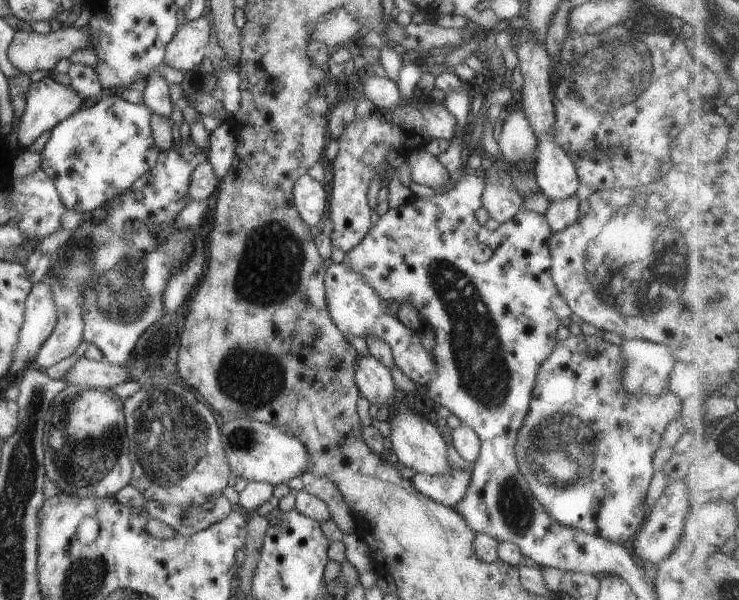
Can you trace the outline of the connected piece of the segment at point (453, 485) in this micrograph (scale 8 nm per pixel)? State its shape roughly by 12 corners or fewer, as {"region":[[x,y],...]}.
{"region":[[473,469],[410,480],[432,500],[455,507],[466,494]]}

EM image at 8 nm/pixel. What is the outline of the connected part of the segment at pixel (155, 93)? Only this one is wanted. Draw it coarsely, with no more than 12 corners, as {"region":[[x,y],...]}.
{"region":[[160,67],[152,70],[143,92],[144,105],[174,124],[169,84]]}

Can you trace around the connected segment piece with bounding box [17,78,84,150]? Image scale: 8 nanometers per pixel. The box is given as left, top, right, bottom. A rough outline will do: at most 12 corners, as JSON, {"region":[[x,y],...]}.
{"region":[[52,78],[33,82],[20,118],[18,145],[80,108],[84,98]]}

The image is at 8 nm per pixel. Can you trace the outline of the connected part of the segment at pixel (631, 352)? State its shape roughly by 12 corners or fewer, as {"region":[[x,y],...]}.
{"region":[[628,338],[624,390],[659,397],[676,358],[668,346]]}

